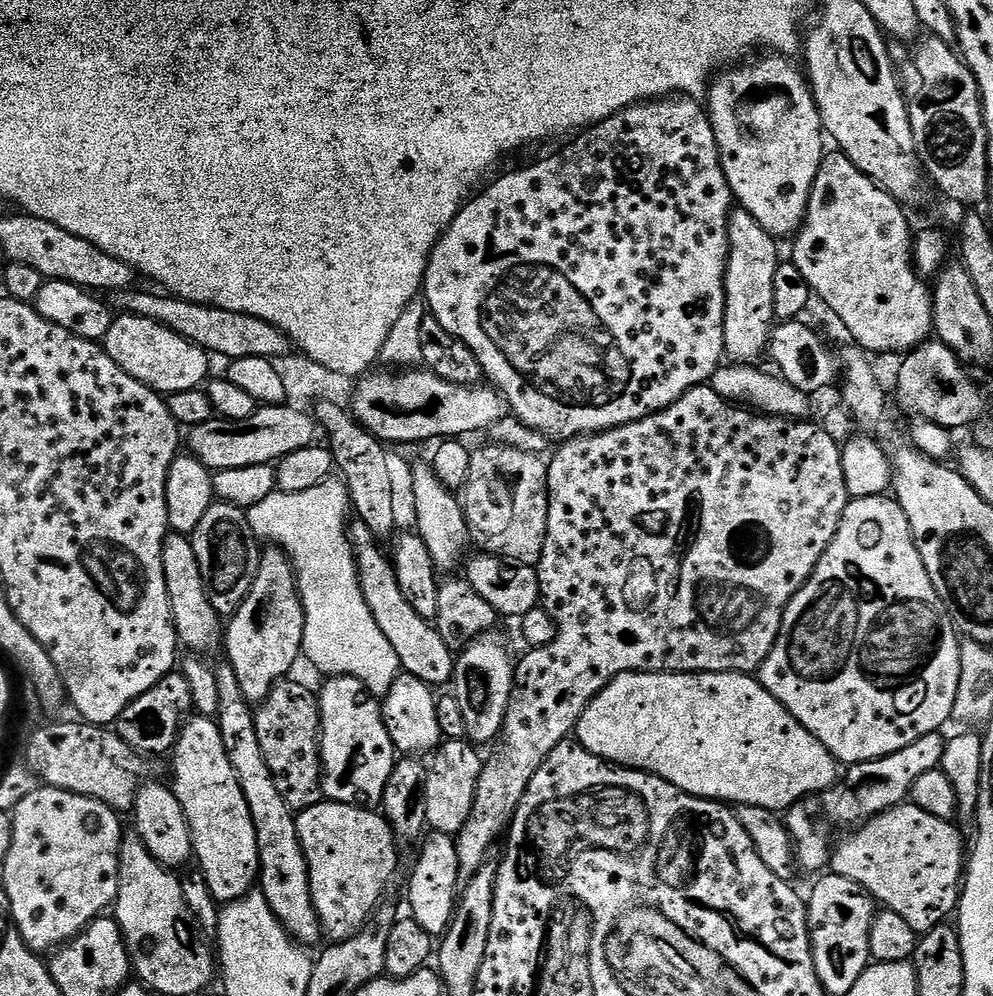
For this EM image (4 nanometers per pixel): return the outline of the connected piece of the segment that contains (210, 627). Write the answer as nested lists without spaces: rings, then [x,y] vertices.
[[[170,534],[164,539],[162,570],[166,574],[168,597],[172,607],[172,621],[181,645],[196,654],[208,654],[222,640],[222,617],[214,610],[202,582],[202,570],[198,566],[198,554],[194,554],[191,539]]]

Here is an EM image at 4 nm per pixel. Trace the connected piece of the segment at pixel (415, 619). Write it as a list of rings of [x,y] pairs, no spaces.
[[[361,522],[351,525],[350,539],[356,553],[356,569],[360,575],[360,589],[366,598],[366,606],[370,606],[374,622],[378,622],[378,630],[382,630],[382,634],[386,634],[390,641],[390,646],[394,646],[401,669],[407,675],[433,686],[451,685],[456,674],[454,650],[442,642],[442,634],[438,634],[435,623],[422,618],[414,606],[406,602],[406,594],[402,594],[402,586],[398,586],[396,565],[380,549],[383,547]]]

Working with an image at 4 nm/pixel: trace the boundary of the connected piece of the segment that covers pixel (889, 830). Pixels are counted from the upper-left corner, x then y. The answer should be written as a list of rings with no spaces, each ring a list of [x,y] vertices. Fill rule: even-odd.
[[[905,802],[849,831],[845,835],[848,837],[840,845],[835,845],[830,868],[835,875],[858,882],[858,886],[865,888],[877,905],[898,914],[917,934],[923,934],[945,923],[949,919],[947,916],[957,911],[966,875],[966,844],[964,848],[959,830],[952,820],[934,818],[934,814],[926,814],[926,810],[917,804]]]

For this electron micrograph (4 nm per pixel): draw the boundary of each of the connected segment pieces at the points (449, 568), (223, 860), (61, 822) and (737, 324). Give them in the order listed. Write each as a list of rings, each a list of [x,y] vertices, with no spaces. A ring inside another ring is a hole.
[[[424,462],[424,464],[416,464],[413,467],[414,478],[414,493],[417,499],[417,524],[415,531],[426,542],[426,550],[430,550],[430,558],[434,562],[437,573],[452,574],[456,567],[465,559],[464,547],[470,544],[470,537],[468,533],[467,520],[464,517],[464,506],[459,499],[454,497],[453,489],[447,488],[441,481],[440,475],[437,474],[436,469],[432,467],[431,463]]]
[[[193,715],[180,729],[180,737],[176,739],[176,746],[170,753],[171,760],[172,768],[176,771],[174,791],[190,826],[195,863],[205,876],[205,882],[216,903],[220,906],[233,904],[257,887],[260,875],[258,834],[250,818],[250,806],[246,806],[246,794],[242,794],[238,774],[234,774],[234,766],[230,766],[230,758],[226,754],[226,746],[222,746],[222,734],[215,719]]]
[[[37,786],[30,798],[18,802],[11,818],[14,835],[10,854],[6,854],[6,862],[2,865],[2,886],[8,895],[8,907],[16,929],[33,952],[44,954],[74,939],[92,921],[101,919],[107,908],[109,911],[115,905],[119,892],[121,817],[115,808],[108,808],[100,800],[61,788]]]
[[[736,210],[728,217],[724,350],[733,364],[755,365],[760,359],[765,359],[768,343],[772,341],[772,330],[777,323],[774,314],[774,274],[782,263],[776,244],[777,237],[762,230],[754,214]]]

